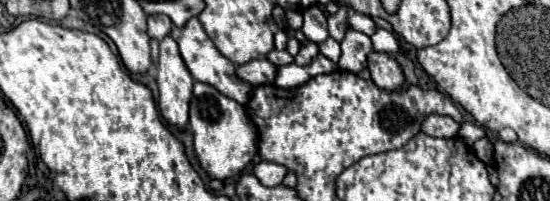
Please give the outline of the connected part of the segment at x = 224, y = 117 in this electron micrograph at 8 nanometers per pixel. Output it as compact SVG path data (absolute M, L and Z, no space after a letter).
M194 82L194 98L190 102L190 132L194 136L198 162L212 178L226 180L238 176L256 154L256 128L250 124L246 110L210 84Z

